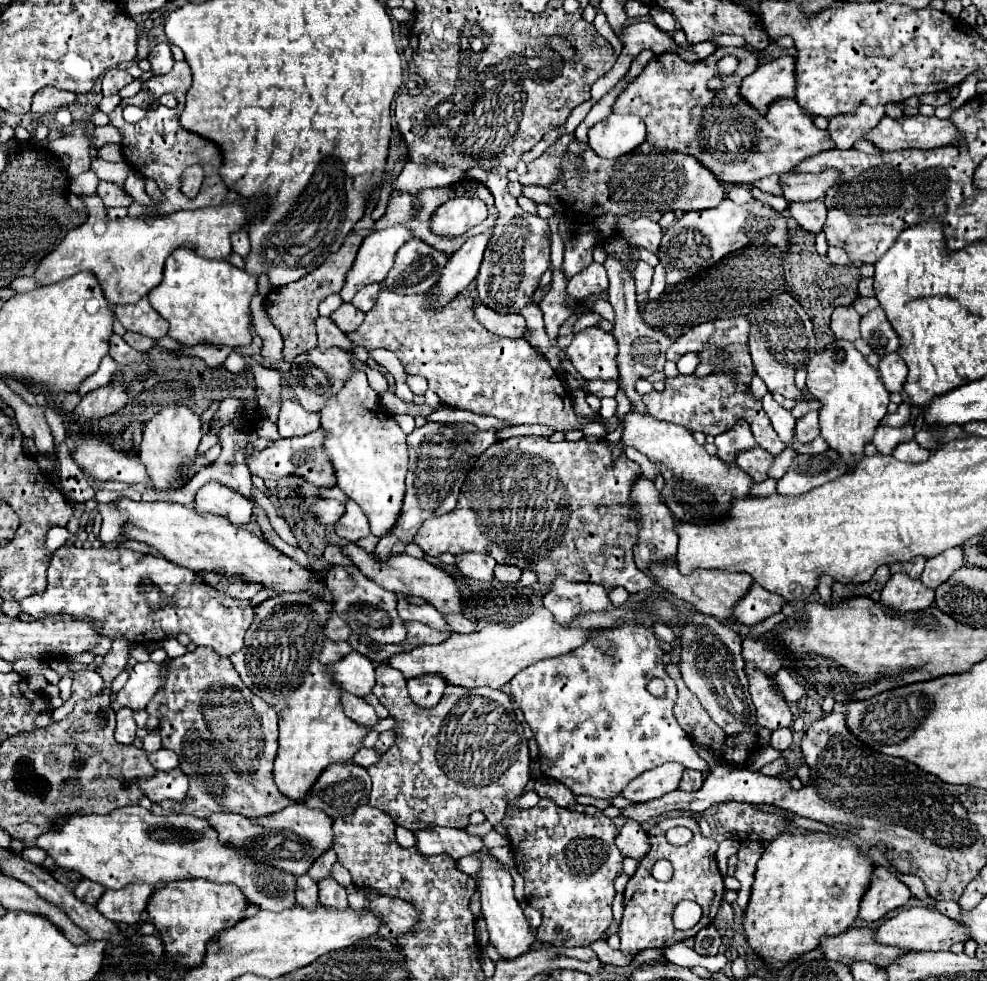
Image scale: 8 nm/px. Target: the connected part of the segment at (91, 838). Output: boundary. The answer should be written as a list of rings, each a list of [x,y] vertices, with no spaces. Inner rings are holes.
[[[140,805],[120,807],[108,815],[72,815],[60,833],[48,831],[40,835],[38,847],[44,849],[56,865],[80,871],[82,877],[114,891],[130,883],[158,885],[202,877],[216,883],[234,883],[248,899],[248,905],[266,911],[284,911],[296,905],[296,875],[276,871],[238,847],[220,843],[216,831],[208,827],[208,821],[194,815],[158,817]]]

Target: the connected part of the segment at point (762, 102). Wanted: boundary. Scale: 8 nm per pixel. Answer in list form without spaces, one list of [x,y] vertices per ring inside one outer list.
[[[780,57],[768,63],[762,63],[752,75],[748,75],[740,85],[740,97],[756,107],[762,115],[768,111],[768,103],[774,99],[790,97],[794,99],[796,83],[794,83],[794,59]]]

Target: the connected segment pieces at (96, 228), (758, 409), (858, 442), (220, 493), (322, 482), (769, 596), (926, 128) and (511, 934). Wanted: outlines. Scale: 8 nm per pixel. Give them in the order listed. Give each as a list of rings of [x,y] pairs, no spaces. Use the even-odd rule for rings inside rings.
[[[80,195],[80,199],[88,209],[88,219],[80,227],[68,231],[60,247],[44,257],[44,263],[40,263],[32,277],[38,285],[52,285],[80,271],[96,273],[104,297],[112,305],[132,305],[146,297],[148,291],[162,281],[166,257],[184,243],[196,245],[198,255],[204,255],[208,259],[228,259],[228,255],[232,253],[230,233],[242,229],[260,211],[258,203],[232,203],[196,211],[176,211],[166,217],[150,215],[124,217],[114,221],[106,217],[106,209],[102,207],[102,199],[98,195]]]
[[[714,371],[706,377],[696,377],[696,375],[678,375],[674,379],[666,379],[666,389],[664,391],[652,391],[642,397],[648,413],[660,421],[670,421],[676,425],[686,427],[688,431],[702,431],[704,435],[720,435],[732,427],[732,423],[738,423],[744,419],[752,433],[754,439],[760,447],[764,447],[772,455],[780,455],[784,449],[784,443],[778,439],[768,415],[764,413],[762,405],[758,399],[752,397],[750,387],[746,383],[740,383],[738,379],[732,377],[732,371]]]
[[[836,341],[808,363],[806,387],[824,405],[820,409],[820,435],[828,447],[838,451],[846,465],[854,469],[860,463],[860,457],[864,457],[864,447],[872,443],[872,435],[890,403],[878,369],[870,367],[850,341]]]
[[[212,481],[198,489],[194,507],[200,513],[220,515],[228,519],[232,525],[244,525],[252,517],[254,503],[244,495],[240,495],[238,491]]]
[[[318,429],[310,435],[304,437],[294,437],[294,439],[278,439],[270,447],[266,447],[260,453],[250,453],[246,455],[246,463],[250,467],[250,473],[262,477],[262,479],[282,479],[288,475],[296,475],[306,479],[308,483],[316,487],[336,487],[336,475],[332,471],[330,459],[324,455],[324,429]]]
[[[754,583],[752,589],[734,607],[734,611],[736,611],[734,617],[742,625],[756,625],[756,623],[772,617],[774,613],[780,613],[784,603],[786,603],[784,597],[780,597],[776,593],[768,593],[764,587]]]
[[[904,115],[902,119],[884,117],[864,139],[872,141],[880,151],[900,149],[936,149],[960,139],[960,133],[948,119]]]
[[[482,849],[476,855],[480,855],[480,859],[482,859],[478,891],[482,895],[482,915],[484,915],[484,921],[488,925],[490,943],[496,947],[496,951],[502,955],[502,959],[518,959],[520,955],[528,953],[532,943],[536,941],[534,931],[532,931],[530,923],[526,921],[526,917],[524,917],[516,897],[514,897],[512,877],[508,875],[508,871],[504,871],[500,867],[500,861],[494,859],[486,849]]]

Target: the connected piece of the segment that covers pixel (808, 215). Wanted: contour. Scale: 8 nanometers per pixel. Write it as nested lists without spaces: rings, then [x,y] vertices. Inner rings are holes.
[[[810,201],[810,203],[790,203],[788,205],[790,217],[798,221],[798,225],[810,233],[820,233],[826,219],[826,205],[824,201]]]

